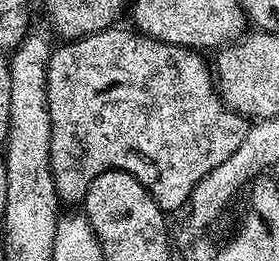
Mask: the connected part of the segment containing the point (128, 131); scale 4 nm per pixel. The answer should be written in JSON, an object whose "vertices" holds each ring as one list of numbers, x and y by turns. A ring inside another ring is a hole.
{"vertices":[[111,28,101,30,98,34,90,34,87,38,79,38,73,44,62,44,55,49,50,56,50,63,46,69,46,107,50,110,50,123,52,124,52,136,50,137,50,171,54,177,54,187,58,191,58,197,63,203,81,203,86,197,88,188,106,170,123,170,132,175,140,184,144,184,146,191,157,200,163,211,171,212,179,206,185,207,190,194,200,183,202,177,207,176,214,168,219,167,228,156,232,156,237,149,244,144,248,129,247,119,241,114,234,113,225,102,222,101,217,89,212,70,206,67,206,62,201,53,190,49,188,46,177,46,161,42,155,38,149,38,147,34,139,34,133,29,118,30]]}

